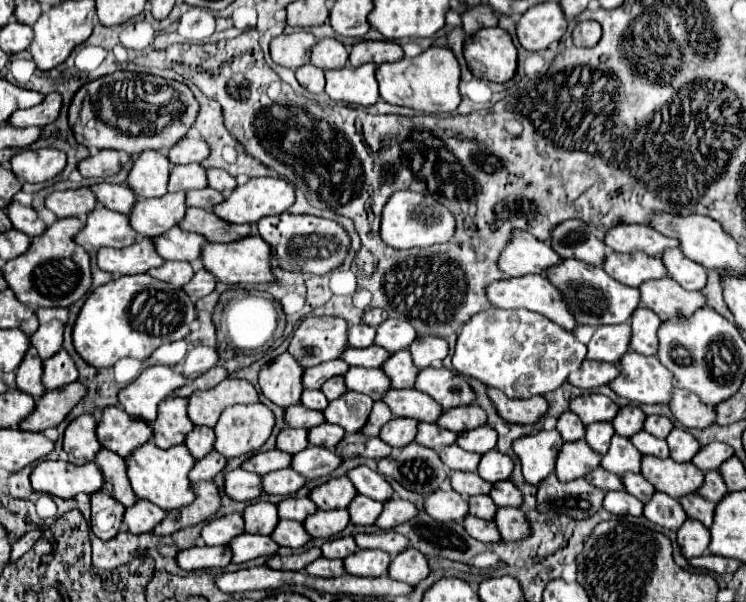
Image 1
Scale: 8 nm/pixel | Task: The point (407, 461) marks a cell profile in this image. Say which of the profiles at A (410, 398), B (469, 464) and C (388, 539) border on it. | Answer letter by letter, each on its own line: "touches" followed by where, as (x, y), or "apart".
A: apart
B: touches (443, 462)
C: apart

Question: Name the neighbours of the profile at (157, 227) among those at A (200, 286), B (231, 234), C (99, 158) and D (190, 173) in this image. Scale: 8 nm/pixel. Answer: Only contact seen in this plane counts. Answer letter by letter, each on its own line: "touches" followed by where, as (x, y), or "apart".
A: apart
B: touches (184, 216)
C: apart
D: touches (176, 191)

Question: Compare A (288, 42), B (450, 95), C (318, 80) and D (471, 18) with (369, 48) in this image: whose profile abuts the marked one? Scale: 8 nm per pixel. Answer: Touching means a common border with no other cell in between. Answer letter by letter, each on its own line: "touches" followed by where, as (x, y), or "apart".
A: apart
B: touches (390, 62)
C: apart
D: apart

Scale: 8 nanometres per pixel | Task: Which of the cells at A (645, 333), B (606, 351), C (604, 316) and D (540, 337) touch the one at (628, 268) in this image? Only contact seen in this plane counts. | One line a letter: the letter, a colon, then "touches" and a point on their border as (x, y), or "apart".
A: apart
B: apart
C: touches (617, 279)
D: apart

